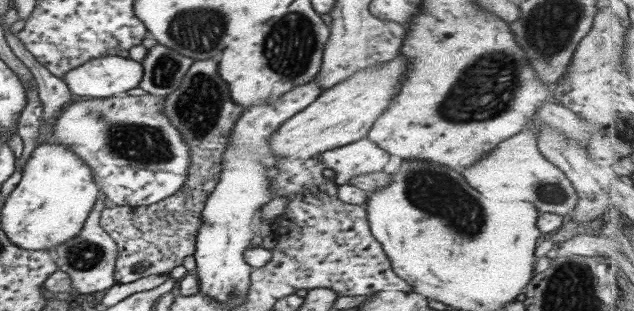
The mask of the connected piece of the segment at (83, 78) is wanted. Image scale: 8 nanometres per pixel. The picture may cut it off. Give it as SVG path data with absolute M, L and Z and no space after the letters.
M116 54L91 59L67 71L61 80L76 95L110 98L139 87L142 78L141 63Z

